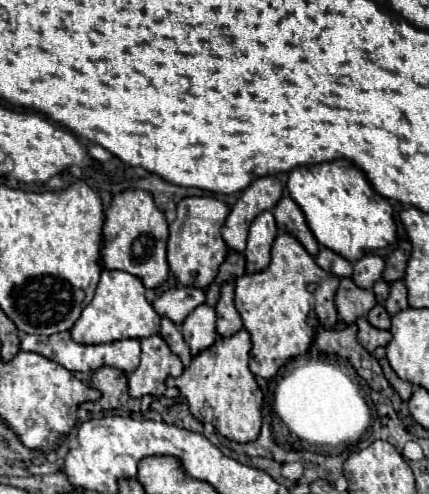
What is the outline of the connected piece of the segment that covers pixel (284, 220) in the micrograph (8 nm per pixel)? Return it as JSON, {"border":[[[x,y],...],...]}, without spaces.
{"border":[[[283,197],[275,209],[273,209],[273,217],[277,221],[277,227],[289,235],[295,235],[295,239],[299,239],[299,243],[307,249],[307,253],[311,257],[317,255],[319,251],[319,243],[315,241],[313,233],[309,231],[307,223],[305,223],[305,217],[299,209],[299,205],[291,199],[291,197]]]}

